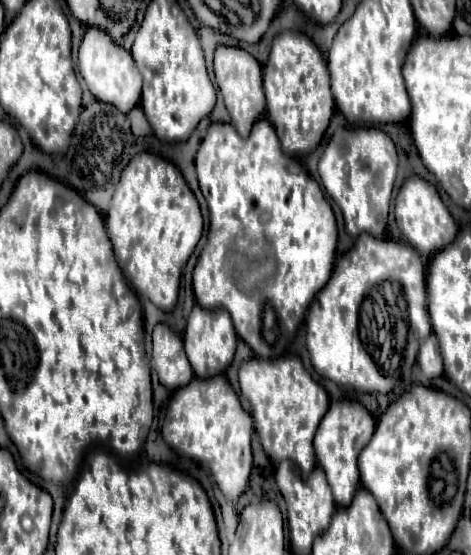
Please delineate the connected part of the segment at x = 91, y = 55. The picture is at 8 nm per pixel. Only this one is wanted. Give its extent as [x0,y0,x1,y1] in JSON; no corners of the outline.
[79,28,141,114]

